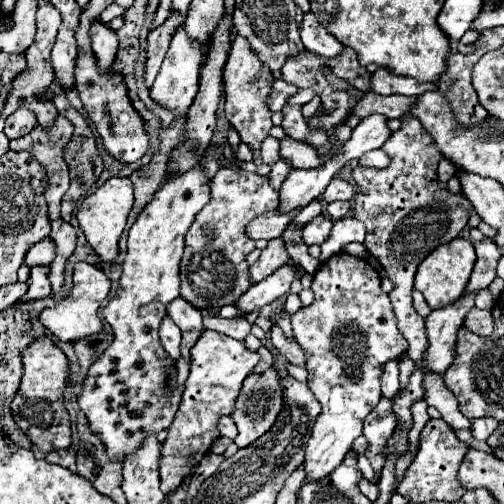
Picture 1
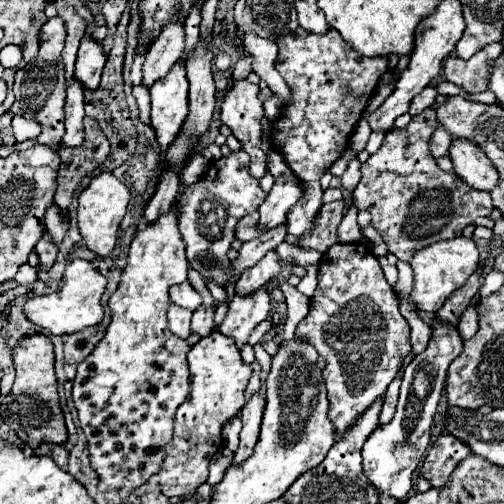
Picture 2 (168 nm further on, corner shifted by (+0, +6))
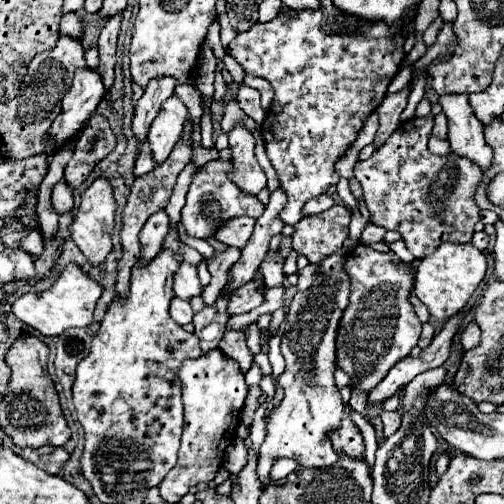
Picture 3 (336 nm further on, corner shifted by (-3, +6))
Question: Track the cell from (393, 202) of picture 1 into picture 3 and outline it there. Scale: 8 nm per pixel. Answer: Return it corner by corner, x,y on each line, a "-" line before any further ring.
433,114
411,118
407,124
401,124
369,160
359,160
355,164
355,178
363,186
371,222
385,230
397,230
415,258
429,256
441,242
469,242
473,226
479,222
475,188
479,186
483,172
477,164
471,164
457,154
431,154
427,150
431,128

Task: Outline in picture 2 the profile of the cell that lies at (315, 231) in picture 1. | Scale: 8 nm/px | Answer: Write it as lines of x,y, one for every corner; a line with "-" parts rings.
298,26
288,36
278,38
276,44
278,56
274,68
290,86
292,98
272,122
270,142
272,148
282,154
292,174
304,184
302,200
294,204
286,216
288,234
300,236
304,230
312,228
316,212
322,206
320,178
346,150
350,134
360,122
382,74
388,70
388,58
360,56
354,48
348,48
332,28
326,34
314,34

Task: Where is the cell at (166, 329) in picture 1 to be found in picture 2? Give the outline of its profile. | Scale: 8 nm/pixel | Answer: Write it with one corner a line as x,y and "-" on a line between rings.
170,304
170,308
168,308
168,326
176,336
180,336
180,338
190,336
190,318
192,318
192,312
188,308

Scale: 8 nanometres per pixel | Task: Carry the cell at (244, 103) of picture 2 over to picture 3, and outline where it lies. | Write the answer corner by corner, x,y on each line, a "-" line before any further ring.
237,124
229,130
229,146
233,150
233,172
231,180
245,192
257,196
261,188
265,188
267,178
255,158
255,138
243,124

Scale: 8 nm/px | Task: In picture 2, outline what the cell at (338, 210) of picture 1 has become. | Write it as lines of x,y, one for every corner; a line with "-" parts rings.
332,202
332,204
324,204
316,216
314,222
314,230
308,230
300,236
298,248
304,250
316,250
320,254
328,252
330,246
334,246
338,242
338,224
344,216
344,202

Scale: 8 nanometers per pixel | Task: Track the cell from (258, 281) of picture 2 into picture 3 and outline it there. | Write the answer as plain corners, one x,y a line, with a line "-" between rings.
261,270
257,272
257,276
247,282
243,288
237,288
231,298
229,298
229,314
243,314
243,312
251,312
255,306
259,306
263,302
265,296
265,286
263,286
263,274

